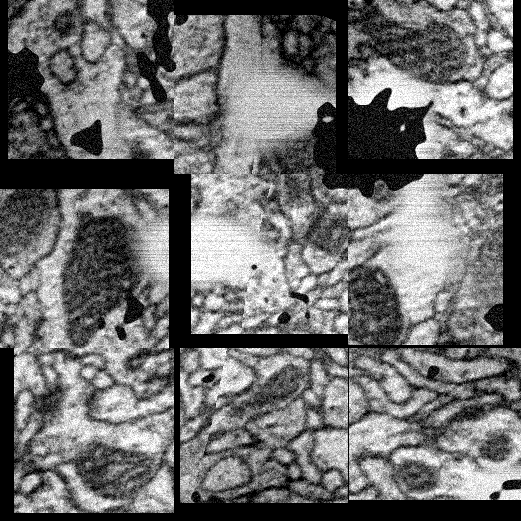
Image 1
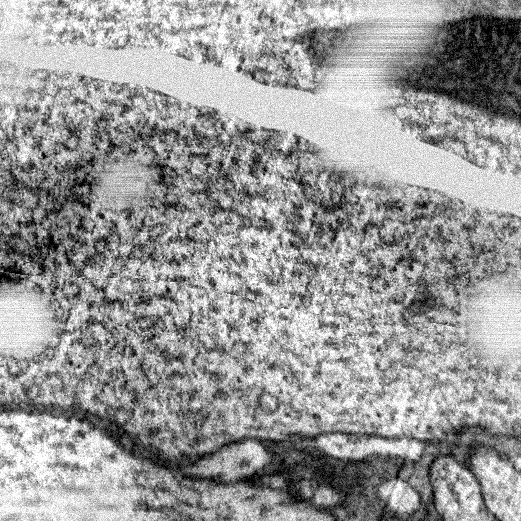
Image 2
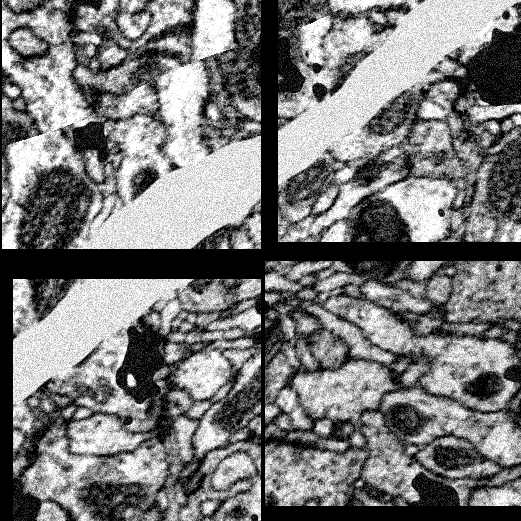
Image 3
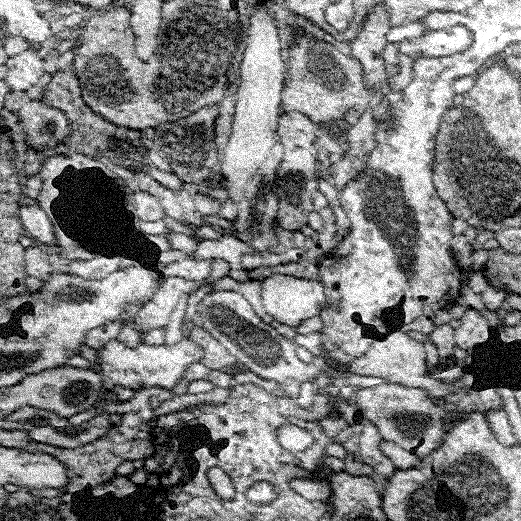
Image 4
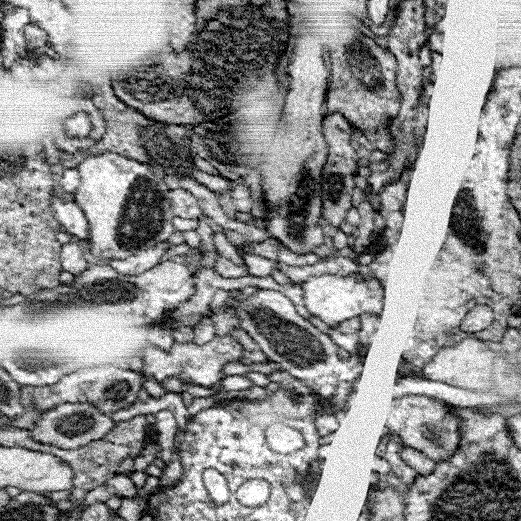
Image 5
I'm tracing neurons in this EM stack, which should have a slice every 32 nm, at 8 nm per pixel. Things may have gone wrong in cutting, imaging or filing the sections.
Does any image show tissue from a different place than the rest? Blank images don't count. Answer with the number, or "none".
2

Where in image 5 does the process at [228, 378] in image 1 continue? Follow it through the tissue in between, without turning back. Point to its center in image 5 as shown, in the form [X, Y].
[333, 299]

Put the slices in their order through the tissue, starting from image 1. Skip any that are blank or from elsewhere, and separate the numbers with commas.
1, 3, 4, 5

